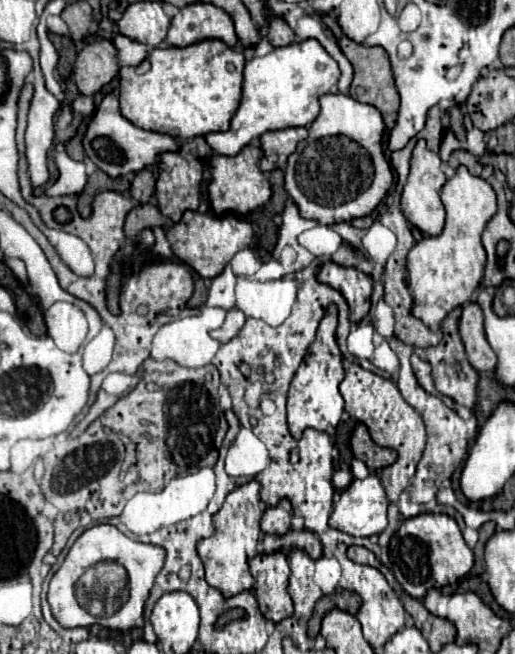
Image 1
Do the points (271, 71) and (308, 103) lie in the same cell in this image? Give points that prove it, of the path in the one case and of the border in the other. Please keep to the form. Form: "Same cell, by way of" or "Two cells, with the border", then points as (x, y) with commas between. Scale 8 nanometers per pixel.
Same cell, by way of (303, 101)

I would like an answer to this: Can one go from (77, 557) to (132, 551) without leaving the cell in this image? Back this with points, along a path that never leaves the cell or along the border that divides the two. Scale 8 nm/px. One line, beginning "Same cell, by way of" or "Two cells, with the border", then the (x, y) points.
Same cell, by way of (88, 546)

